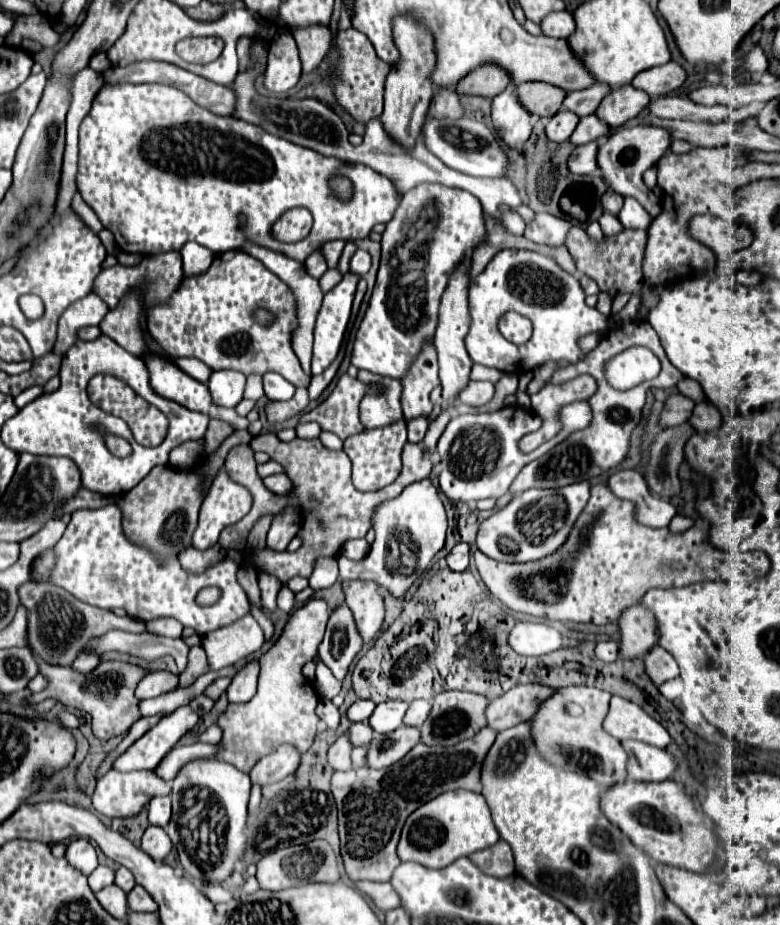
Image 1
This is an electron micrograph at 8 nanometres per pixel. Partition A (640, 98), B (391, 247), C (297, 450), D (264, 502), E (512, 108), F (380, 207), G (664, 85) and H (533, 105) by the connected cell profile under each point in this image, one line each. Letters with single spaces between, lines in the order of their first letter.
A
B
C D
E
F
G
H

